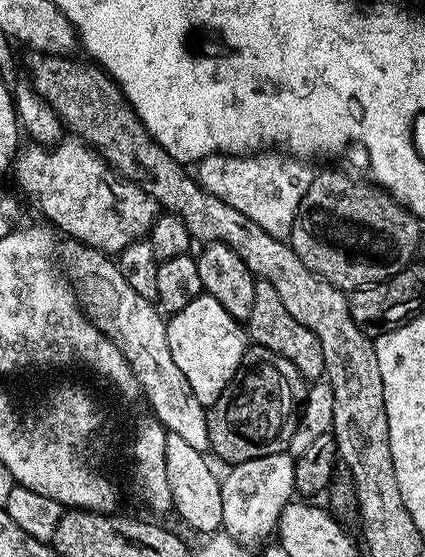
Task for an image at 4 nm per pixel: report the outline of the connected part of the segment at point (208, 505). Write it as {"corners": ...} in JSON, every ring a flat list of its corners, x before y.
{"corners":[[166,434,167,441,167,485,171,485,173,511,193,531,202,531,209,537,222,530,223,493,219,475,209,468,206,452,193,448,183,437]]}

